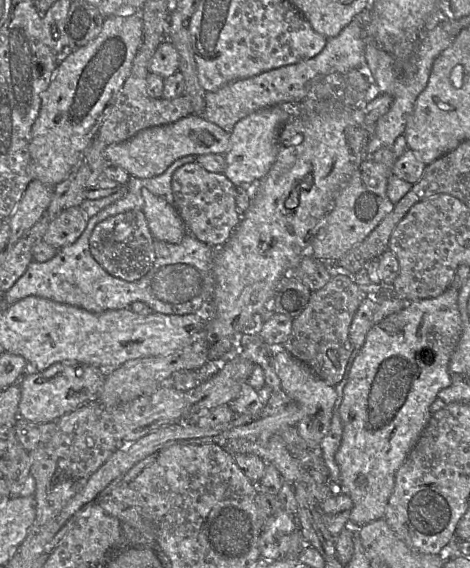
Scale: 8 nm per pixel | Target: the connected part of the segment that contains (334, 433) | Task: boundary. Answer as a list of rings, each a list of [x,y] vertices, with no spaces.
[[[357,350],[357,353],[351,354],[346,365],[346,369],[343,375],[342,380],[335,386],[337,399],[333,408],[332,418],[329,430],[327,434],[321,440],[321,451],[322,458],[324,463],[329,471],[330,483],[337,490],[340,485],[340,470],[339,466],[335,461],[335,454],[340,447],[343,426],[341,422],[341,417],[339,414],[339,407],[343,399],[343,389],[348,381],[350,370],[352,368],[353,362],[360,350]]]

